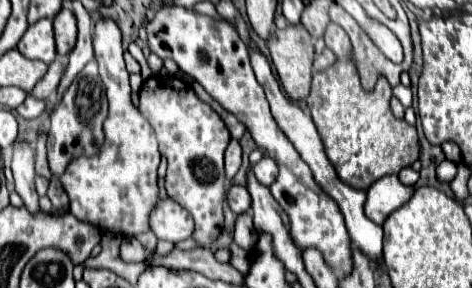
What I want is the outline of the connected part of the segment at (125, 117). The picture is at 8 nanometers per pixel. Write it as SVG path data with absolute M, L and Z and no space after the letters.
M101 17L93 35L95 59L101 81L109 97L109 117L105 121L105 145L97 157L79 157L71 161L67 171L59 177L69 195L69 211L95 227L111 233L137 235L149 231L149 213L157 203L157 137L151 125L131 103L129 73L123 61L121 29L113 19Z

